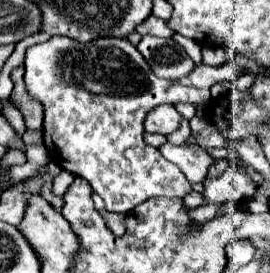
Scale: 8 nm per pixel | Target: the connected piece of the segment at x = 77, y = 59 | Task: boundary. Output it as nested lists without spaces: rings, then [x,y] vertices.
[[[51,36],[47,42],[27,48],[23,80],[27,92],[43,104],[43,142],[51,154],[51,160],[57,162],[63,170],[85,178],[91,188],[105,200],[105,208],[109,212],[129,214],[147,198],[183,198],[191,192],[191,184],[187,182],[179,166],[165,160],[157,148],[149,146],[143,140],[145,116],[161,104],[179,104],[193,100],[195,104],[209,104],[209,92],[213,84],[223,80],[233,82],[241,74],[243,70],[235,64],[223,64],[215,68],[199,64],[187,78],[165,80],[153,74],[141,52],[125,38],[97,38],[81,44],[67,36]]]

